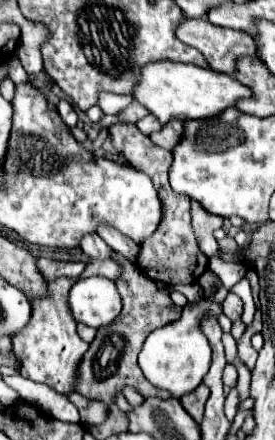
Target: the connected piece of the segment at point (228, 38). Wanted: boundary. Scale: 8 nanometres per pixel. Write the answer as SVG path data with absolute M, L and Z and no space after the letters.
M203 18L185 20L177 28L177 38L187 46L197 48L213 70L225 74L235 74L237 58L257 54L257 46L253 46L253 38L247 32L219 28Z

